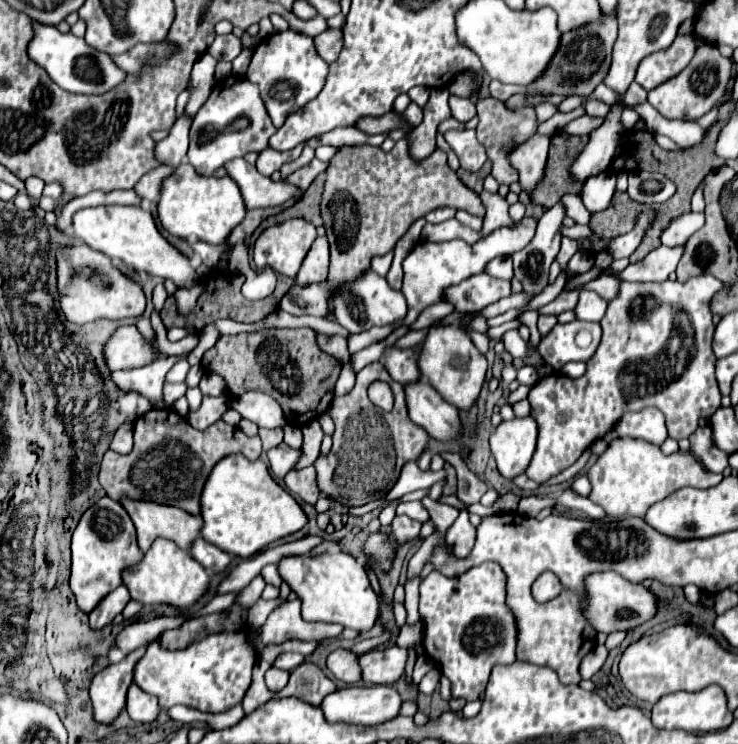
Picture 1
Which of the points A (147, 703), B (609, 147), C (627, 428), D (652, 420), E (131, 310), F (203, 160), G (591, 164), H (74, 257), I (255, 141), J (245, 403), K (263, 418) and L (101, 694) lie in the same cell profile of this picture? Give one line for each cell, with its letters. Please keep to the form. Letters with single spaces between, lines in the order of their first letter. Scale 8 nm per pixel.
A
B G
C D
E H
F I
J K
L

